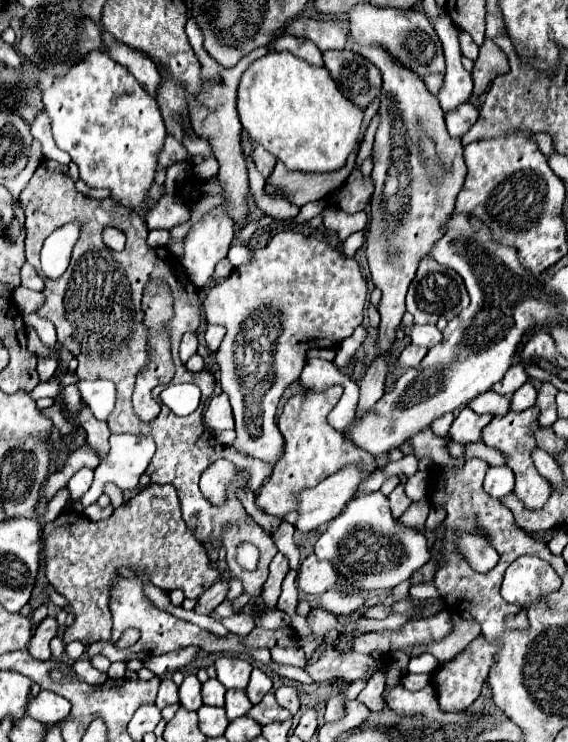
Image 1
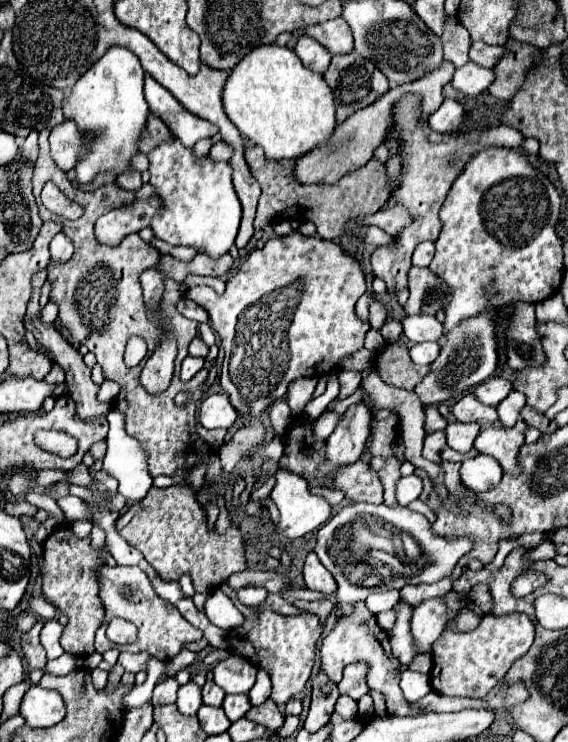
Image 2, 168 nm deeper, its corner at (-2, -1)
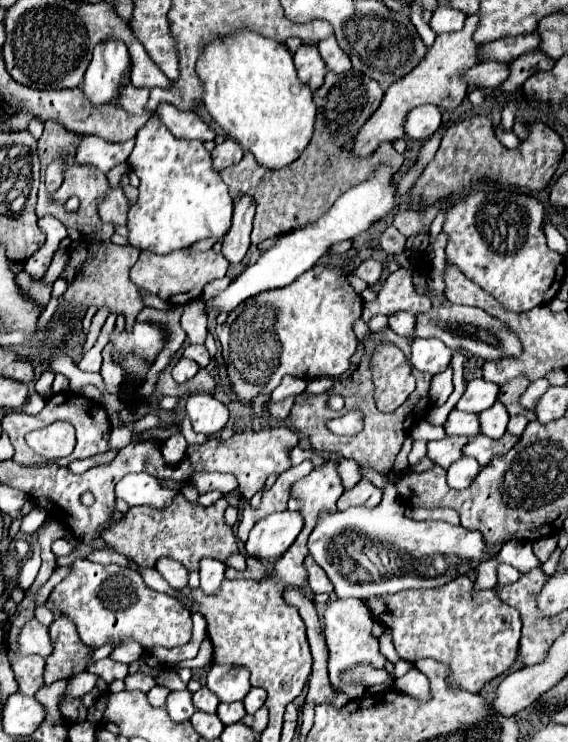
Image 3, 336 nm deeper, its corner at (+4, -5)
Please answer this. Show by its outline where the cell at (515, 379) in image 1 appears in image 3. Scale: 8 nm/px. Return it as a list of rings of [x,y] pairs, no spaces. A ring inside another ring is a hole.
[[[470,380],[468,386],[466,386],[466,392],[464,396],[458,400],[456,408],[462,410],[462,412],[474,412],[474,414],[480,414],[482,410],[490,408],[496,398],[500,394],[500,386],[498,384],[492,384],[492,382],[486,382],[486,380]]]

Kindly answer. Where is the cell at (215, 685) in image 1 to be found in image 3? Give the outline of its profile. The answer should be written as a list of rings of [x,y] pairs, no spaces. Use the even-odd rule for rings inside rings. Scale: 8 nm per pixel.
[[[202,686],[196,694],[194,694],[194,706],[202,712],[216,712],[218,706],[218,698],[216,694],[212,694],[206,686]]]

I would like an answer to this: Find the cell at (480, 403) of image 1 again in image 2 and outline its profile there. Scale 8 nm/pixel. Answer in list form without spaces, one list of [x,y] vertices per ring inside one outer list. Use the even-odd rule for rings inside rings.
[[[472,394],[460,398],[454,404],[452,414],[458,422],[494,422],[494,420],[498,420],[496,408],[480,404]]]

